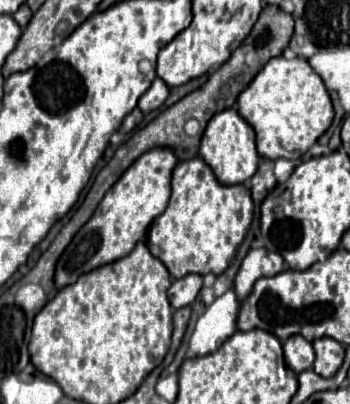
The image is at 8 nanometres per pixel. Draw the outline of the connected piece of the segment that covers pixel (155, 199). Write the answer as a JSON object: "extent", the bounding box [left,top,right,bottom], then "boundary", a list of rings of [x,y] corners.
{"extent":[54,148,176,290],"boundary":[[[154,148],[142,154],[120,178],[118,182],[106,192],[102,202],[98,204],[94,216],[78,230],[72,238],[70,246],[62,252],[60,260],[56,262],[54,286],[56,290],[74,284],[82,274],[96,270],[98,266],[116,262],[130,254],[136,242],[144,240],[148,226],[156,216],[166,210],[170,198],[170,174],[176,166],[176,156],[168,148]]]}

